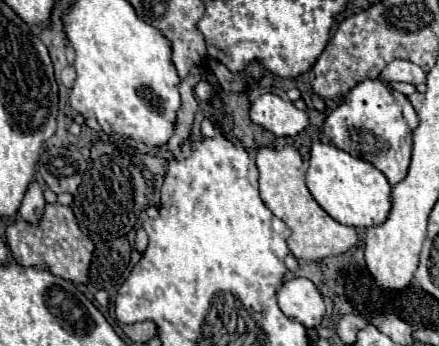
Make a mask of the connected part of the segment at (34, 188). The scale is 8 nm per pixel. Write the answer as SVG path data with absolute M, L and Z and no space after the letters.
M31 183L27 193L25 193L25 199L21 203L21 209L19 209L19 215L29 221L31 225L37 225L37 221L41 221L41 213L45 209L45 199L43 199L43 191L37 183Z

